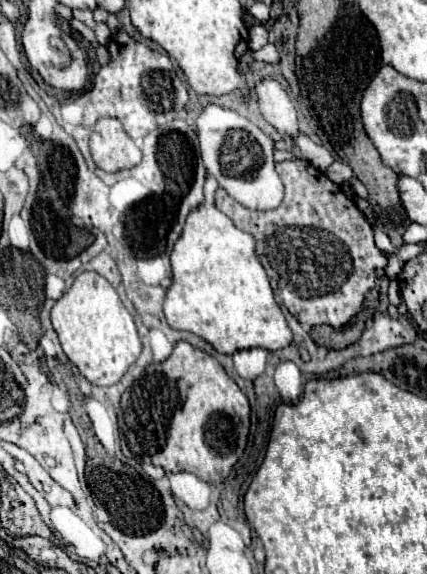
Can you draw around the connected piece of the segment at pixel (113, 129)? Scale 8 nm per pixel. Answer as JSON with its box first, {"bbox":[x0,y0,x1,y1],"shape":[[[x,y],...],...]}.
{"bbox":[91,117,145,171],"shape":[[[101,117],[91,127],[91,155],[99,169],[119,171],[129,169],[143,162],[143,141],[145,137],[131,139],[121,121],[115,117]]]}

